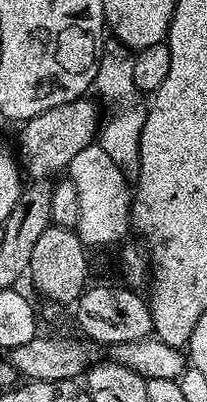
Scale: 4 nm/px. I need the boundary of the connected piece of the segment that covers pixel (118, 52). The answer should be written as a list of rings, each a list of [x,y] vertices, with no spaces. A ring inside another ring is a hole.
[[[107,40],[102,56],[98,59],[98,70],[93,83],[96,93],[98,89],[99,95],[102,96],[101,104],[110,108],[110,114],[107,117],[105,114],[98,130],[97,144],[104,147],[104,152],[127,179],[137,178],[140,171],[140,135],[147,110],[143,94],[138,92],[136,83],[132,83],[133,62],[134,53],[131,50],[116,40]]]

